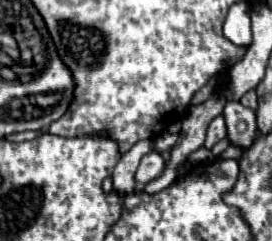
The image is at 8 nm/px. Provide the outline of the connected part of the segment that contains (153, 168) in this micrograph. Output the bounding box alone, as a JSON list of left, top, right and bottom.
[135,151,165,185]

